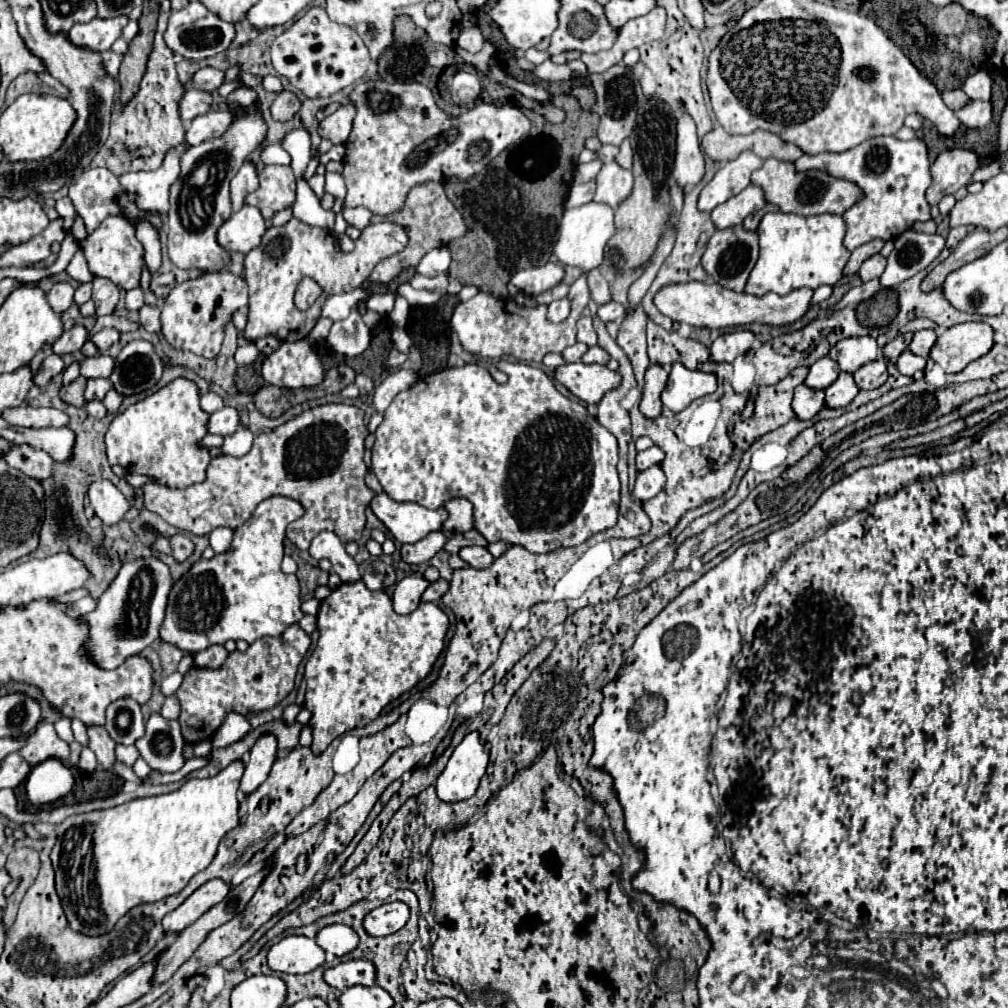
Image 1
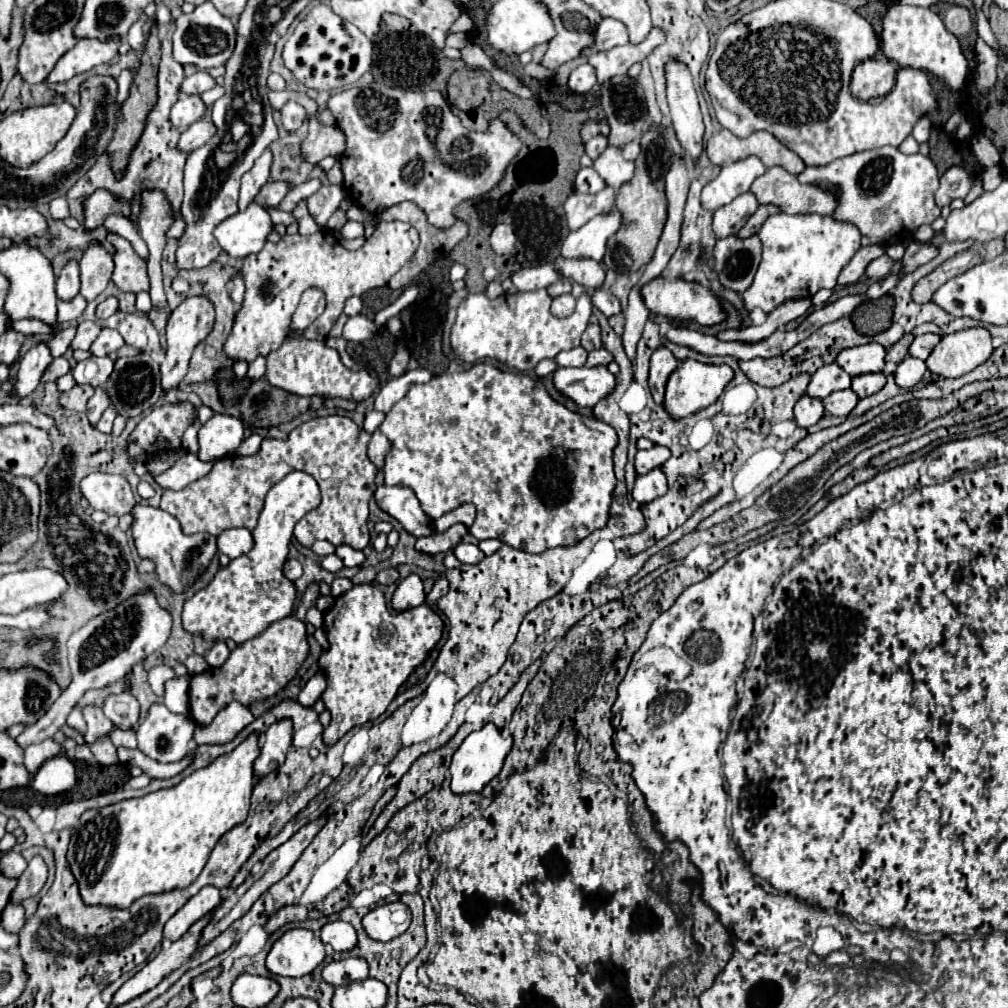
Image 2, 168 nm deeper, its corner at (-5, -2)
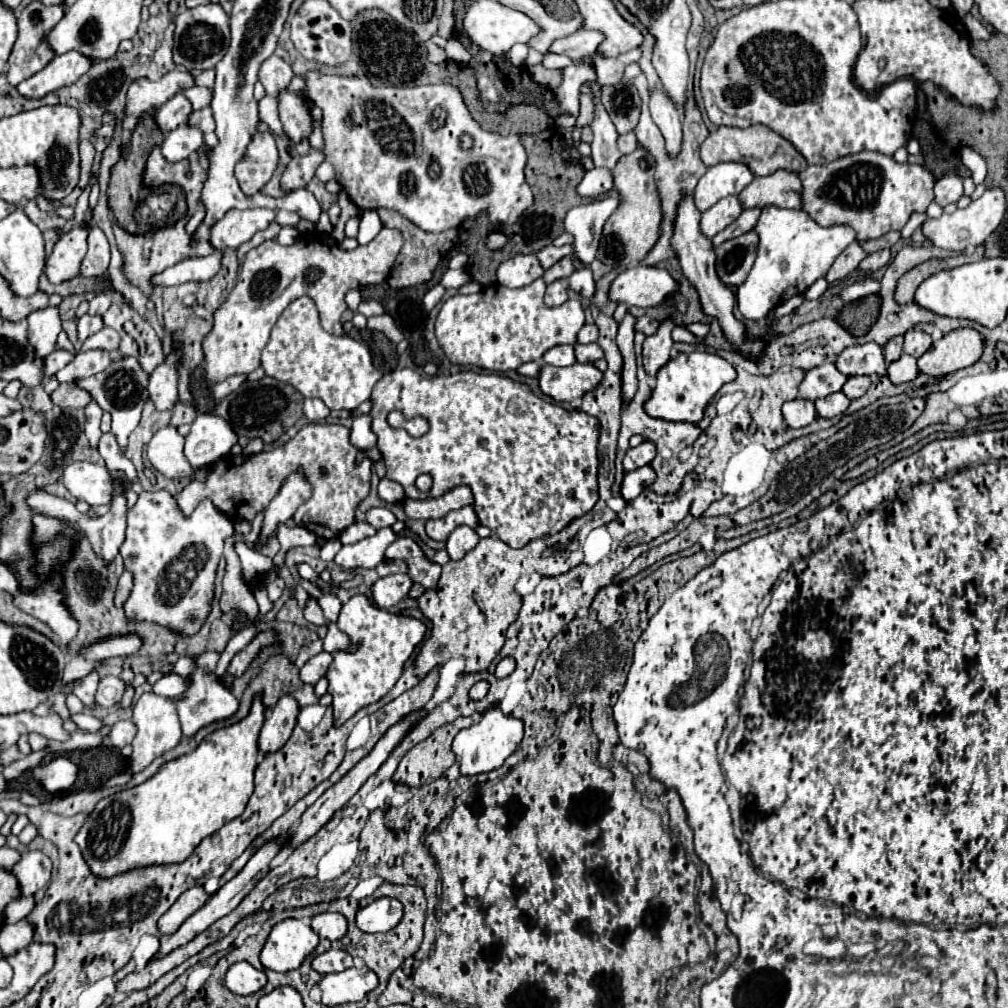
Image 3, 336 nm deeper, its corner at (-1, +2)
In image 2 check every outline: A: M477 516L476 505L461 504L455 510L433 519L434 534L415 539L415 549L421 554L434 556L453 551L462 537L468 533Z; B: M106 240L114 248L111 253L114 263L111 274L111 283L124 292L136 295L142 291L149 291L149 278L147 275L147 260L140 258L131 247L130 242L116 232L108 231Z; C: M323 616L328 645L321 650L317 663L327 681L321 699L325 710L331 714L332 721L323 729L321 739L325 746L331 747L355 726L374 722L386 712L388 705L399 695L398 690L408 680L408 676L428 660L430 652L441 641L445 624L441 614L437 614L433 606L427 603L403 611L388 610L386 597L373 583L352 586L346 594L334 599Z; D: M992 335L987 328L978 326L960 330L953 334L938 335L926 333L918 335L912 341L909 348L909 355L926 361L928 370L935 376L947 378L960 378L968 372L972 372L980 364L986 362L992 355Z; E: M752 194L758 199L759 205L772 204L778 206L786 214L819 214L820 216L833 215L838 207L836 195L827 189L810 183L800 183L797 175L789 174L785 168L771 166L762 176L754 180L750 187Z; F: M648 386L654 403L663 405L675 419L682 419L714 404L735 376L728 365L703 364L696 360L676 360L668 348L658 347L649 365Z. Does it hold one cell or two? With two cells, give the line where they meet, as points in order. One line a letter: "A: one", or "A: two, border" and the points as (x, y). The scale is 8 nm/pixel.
A: two, border (468, 529), (462, 523), (454, 523), (445, 530), (435, 533)
B: one
C: one
D: two, border (941, 335), (933, 348), (926, 360)
E: one
F: two, border (679, 361), (665, 384), (663, 404)

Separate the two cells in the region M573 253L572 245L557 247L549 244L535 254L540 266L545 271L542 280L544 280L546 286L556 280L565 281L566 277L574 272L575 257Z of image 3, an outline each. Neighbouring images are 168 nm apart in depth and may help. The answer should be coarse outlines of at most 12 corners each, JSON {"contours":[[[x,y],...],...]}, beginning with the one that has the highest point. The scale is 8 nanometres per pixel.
{"contours":[[[549,244],[535,255],[547,270],[564,256],[573,255],[572,245]],[[574,255],[564,256],[542,275],[545,285],[574,272]]]}

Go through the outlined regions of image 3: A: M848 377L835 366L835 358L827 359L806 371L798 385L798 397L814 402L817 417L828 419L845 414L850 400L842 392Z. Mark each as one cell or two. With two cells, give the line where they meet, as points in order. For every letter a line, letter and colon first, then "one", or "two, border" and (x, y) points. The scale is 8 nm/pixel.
A: two, border (841, 391), (819, 397), (814, 402)

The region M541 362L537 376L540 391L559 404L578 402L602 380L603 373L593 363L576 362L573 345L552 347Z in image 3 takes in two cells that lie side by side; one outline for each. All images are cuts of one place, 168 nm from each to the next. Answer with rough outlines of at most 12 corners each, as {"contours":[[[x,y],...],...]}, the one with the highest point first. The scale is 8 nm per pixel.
{"contours":[[[573,345],[547,350],[543,365],[568,367],[576,363]],[[593,363],[541,365],[540,391],[574,403],[595,390],[602,372]]]}

